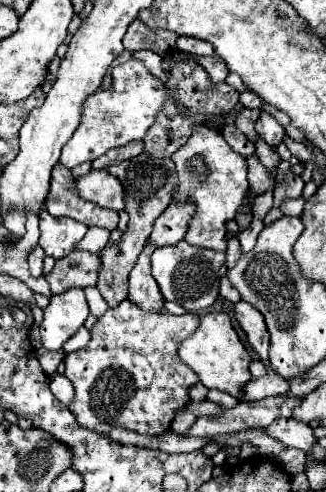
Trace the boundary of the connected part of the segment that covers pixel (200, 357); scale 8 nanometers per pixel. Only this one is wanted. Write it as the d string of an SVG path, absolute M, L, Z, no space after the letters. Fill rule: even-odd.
M223 311L207 313L201 317L199 329L179 345L179 357L199 375L199 381L207 389L225 391L237 399L241 399L241 385L245 385L245 381L251 381L249 373L251 355L239 341L229 315Z

